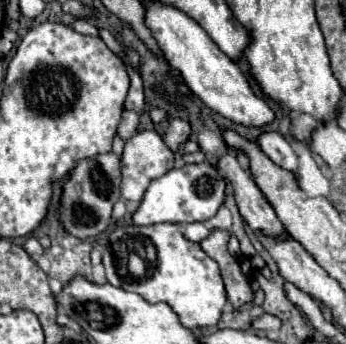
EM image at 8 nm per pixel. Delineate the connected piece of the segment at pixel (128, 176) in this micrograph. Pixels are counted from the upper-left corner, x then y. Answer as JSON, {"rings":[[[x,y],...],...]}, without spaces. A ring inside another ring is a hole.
{"rings":[[[138,130],[126,140],[122,152],[122,184],[124,200],[140,202],[148,184],[174,166],[174,152],[166,146],[156,130]]]}

